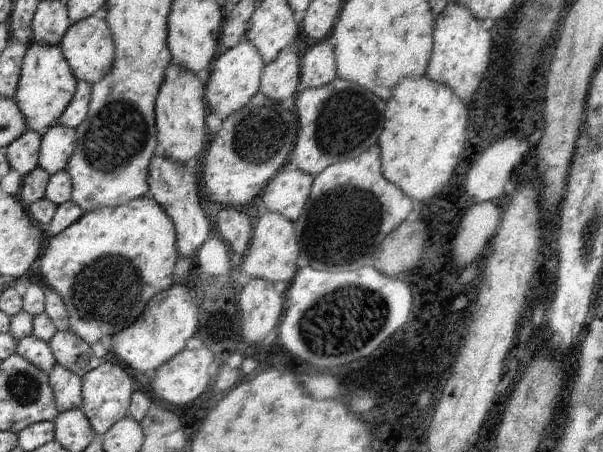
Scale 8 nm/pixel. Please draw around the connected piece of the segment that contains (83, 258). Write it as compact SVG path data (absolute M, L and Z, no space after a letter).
M145 195L125 205L91 210L62 234L50 237L46 252L40 258L40 272L66 303L72 331L91 345L97 341L107 345L118 331L142 316L147 304L159 292L174 284L177 253L175 222L154 197Z

